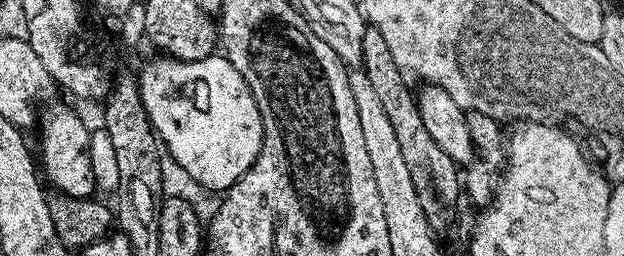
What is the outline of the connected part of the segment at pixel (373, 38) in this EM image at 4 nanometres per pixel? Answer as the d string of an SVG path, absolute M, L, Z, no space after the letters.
M372 27L366 28L363 35L360 68L365 70L367 79L371 79L371 87L375 87L383 103L383 111L387 111L391 127L395 127L395 139L399 139L399 151L403 151L407 171L411 171L411 183L415 183L415 195L419 195L423 215L427 215L434 231L442 231L452 223L457 213L457 200L463 197L463 177L459 166L439 147L439 143L435 143L435 139L431 139L427 127L423 127L414 90L403 79L399 67L395 67L395 59L383 35Z

